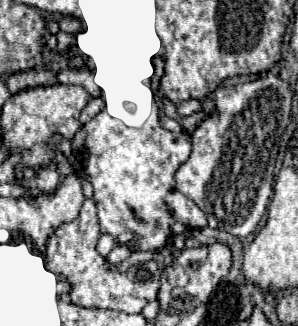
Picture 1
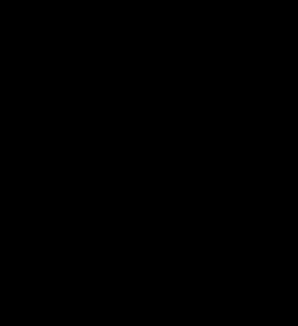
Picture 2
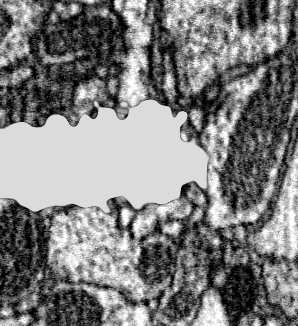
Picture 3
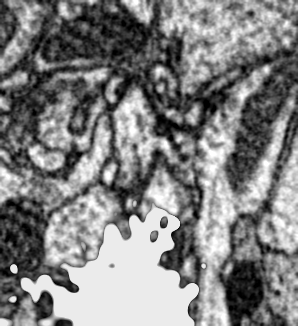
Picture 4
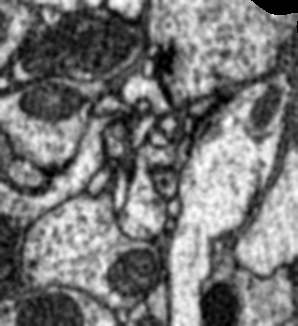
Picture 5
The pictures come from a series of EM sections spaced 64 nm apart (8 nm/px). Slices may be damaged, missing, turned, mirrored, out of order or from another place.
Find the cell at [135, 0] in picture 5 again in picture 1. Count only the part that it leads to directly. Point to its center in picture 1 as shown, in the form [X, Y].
[132, 161]

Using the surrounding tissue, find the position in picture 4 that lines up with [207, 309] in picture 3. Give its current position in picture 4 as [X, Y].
[209, 313]

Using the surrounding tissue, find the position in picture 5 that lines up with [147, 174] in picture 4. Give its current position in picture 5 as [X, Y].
[131, 193]

